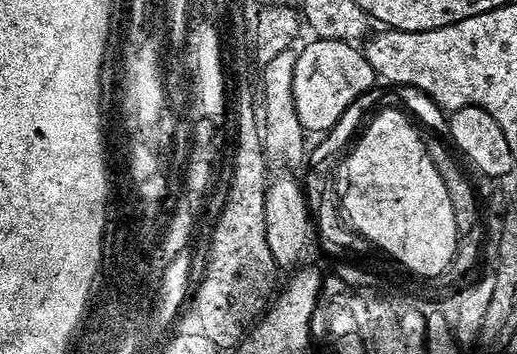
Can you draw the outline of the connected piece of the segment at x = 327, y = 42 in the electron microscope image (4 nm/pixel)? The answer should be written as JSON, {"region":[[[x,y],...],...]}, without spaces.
{"region":[[[326,37],[312,40],[296,50],[293,83],[294,105],[303,129],[310,134],[321,135],[337,122],[339,115],[343,115],[343,111],[347,111],[347,107],[351,107],[351,103],[355,103],[355,99],[368,94],[368,89],[372,87],[373,81],[375,82],[375,74],[371,63],[367,63],[364,52],[356,44]]]}

